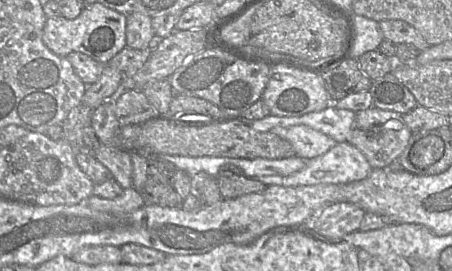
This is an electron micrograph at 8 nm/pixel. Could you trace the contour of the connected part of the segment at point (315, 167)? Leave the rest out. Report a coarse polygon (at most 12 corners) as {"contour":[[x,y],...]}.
{"contour":[[349,142],[307,160],[287,176],[259,176],[266,187],[363,180],[373,168]]}

